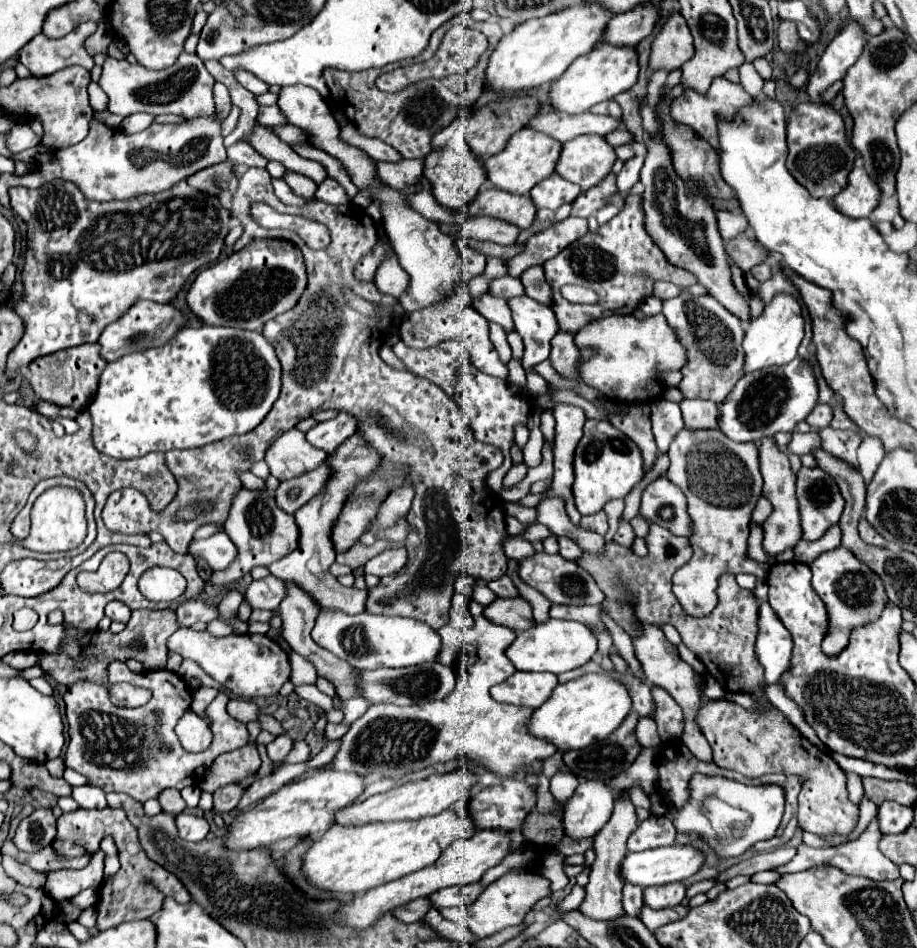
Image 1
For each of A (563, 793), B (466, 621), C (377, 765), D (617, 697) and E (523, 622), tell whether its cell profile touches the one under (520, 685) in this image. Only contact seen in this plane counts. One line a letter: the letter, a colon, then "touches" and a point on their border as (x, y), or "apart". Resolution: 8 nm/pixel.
A: apart
B: apart
C: touches (507, 702)
D: touches (548, 697)
E: apart

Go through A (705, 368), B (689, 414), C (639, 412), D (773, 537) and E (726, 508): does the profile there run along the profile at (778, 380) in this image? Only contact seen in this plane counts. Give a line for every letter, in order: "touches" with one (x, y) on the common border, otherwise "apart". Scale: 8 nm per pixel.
A: touches (732, 389)
B: touches (718, 415)
C: apart
D: touches (765, 436)
E: touches (734, 439)

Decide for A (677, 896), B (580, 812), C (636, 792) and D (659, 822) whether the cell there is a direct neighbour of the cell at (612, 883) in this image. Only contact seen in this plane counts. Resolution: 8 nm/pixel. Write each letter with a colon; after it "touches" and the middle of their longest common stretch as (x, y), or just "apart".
A: apart
B: touches (608, 819)
C: touches (631, 801)
D: touches (629, 836)

